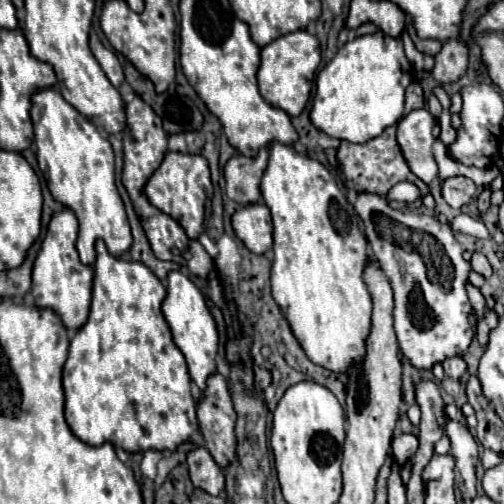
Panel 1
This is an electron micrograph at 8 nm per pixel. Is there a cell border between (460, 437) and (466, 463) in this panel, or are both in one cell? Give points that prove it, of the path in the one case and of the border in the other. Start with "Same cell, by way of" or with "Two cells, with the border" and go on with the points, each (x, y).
Same cell, by way of (464, 450)

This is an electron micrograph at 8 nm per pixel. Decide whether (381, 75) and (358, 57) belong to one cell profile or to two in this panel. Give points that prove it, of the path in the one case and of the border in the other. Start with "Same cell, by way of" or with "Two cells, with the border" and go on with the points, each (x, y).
Same cell, by way of (367, 70)

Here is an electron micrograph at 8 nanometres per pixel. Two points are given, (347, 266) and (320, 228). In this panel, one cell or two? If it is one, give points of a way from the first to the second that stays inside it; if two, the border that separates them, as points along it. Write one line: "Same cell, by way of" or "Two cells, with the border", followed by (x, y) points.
Same cell, by way of (335, 247)

